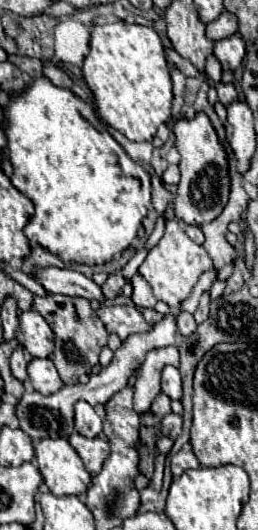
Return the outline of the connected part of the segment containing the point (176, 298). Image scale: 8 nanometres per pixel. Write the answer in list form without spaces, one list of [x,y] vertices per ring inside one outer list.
[[[171,218],[165,222],[165,234],[155,248],[147,254],[145,262],[139,266],[139,274],[151,284],[157,300],[167,302],[171,308],[177,308],[185,298],[189,298],[193,286],[197,284],[199,276],[213,268],[213,260],[201,244],[195,244],[183,230],[183,226]]]

